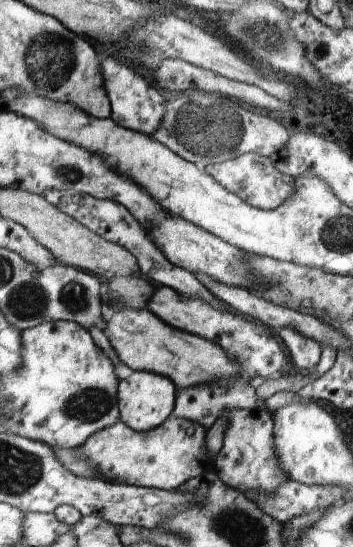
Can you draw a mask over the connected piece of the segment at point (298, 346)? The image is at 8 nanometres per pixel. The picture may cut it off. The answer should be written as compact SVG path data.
M290 326L277 330L277 335L287 345L289 356L292 356L291 364L296 364L300 370L314 370L323 352L320 343L303 336Z

